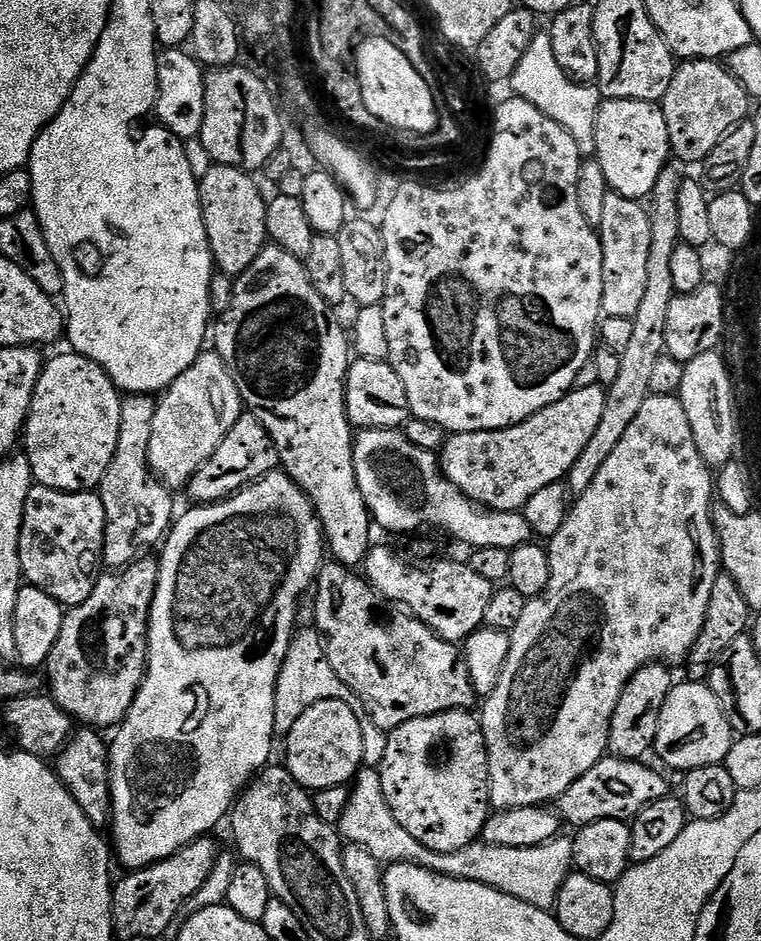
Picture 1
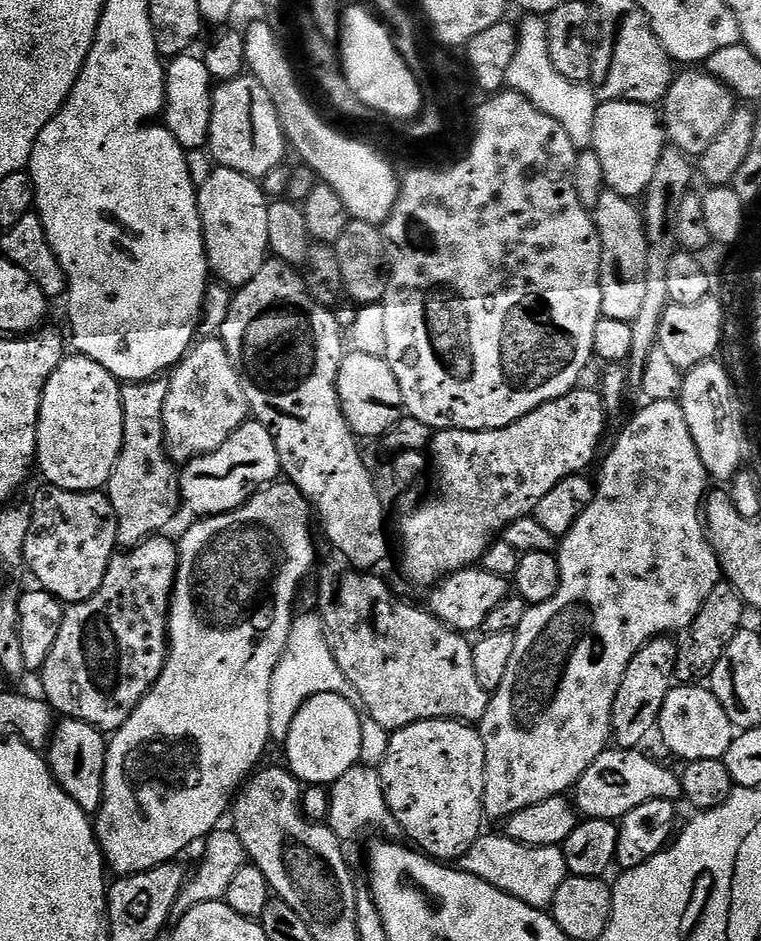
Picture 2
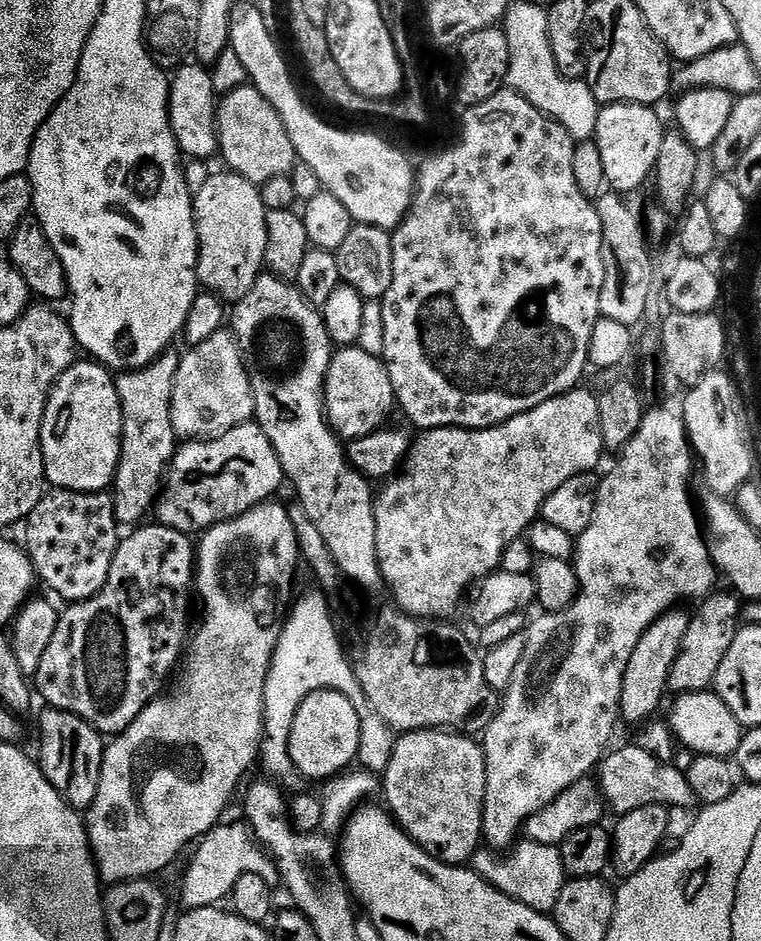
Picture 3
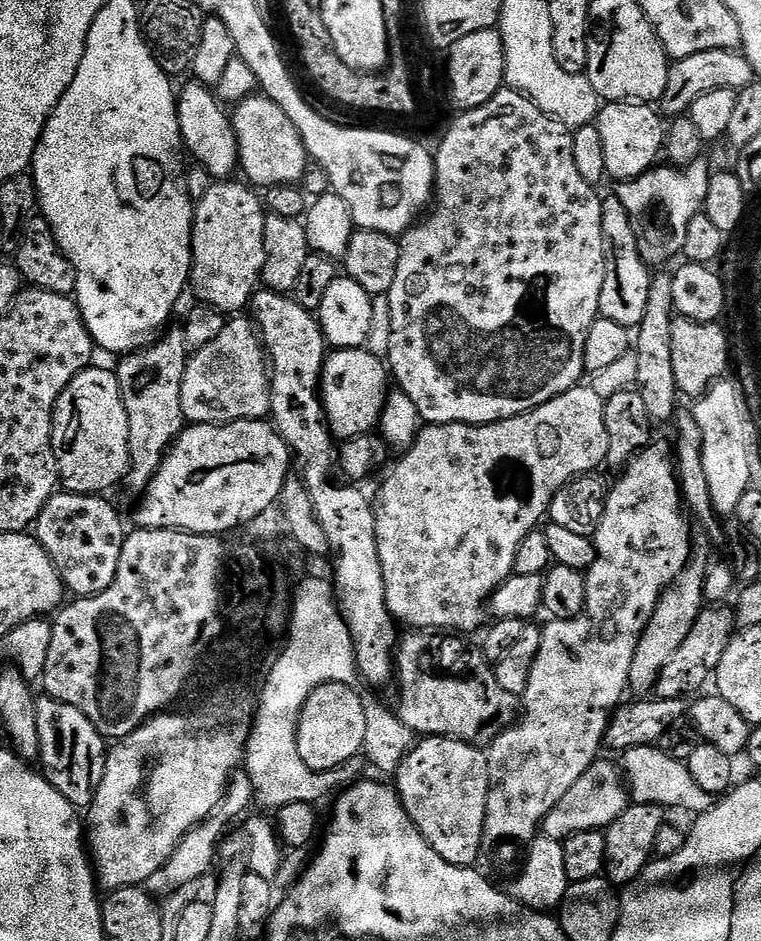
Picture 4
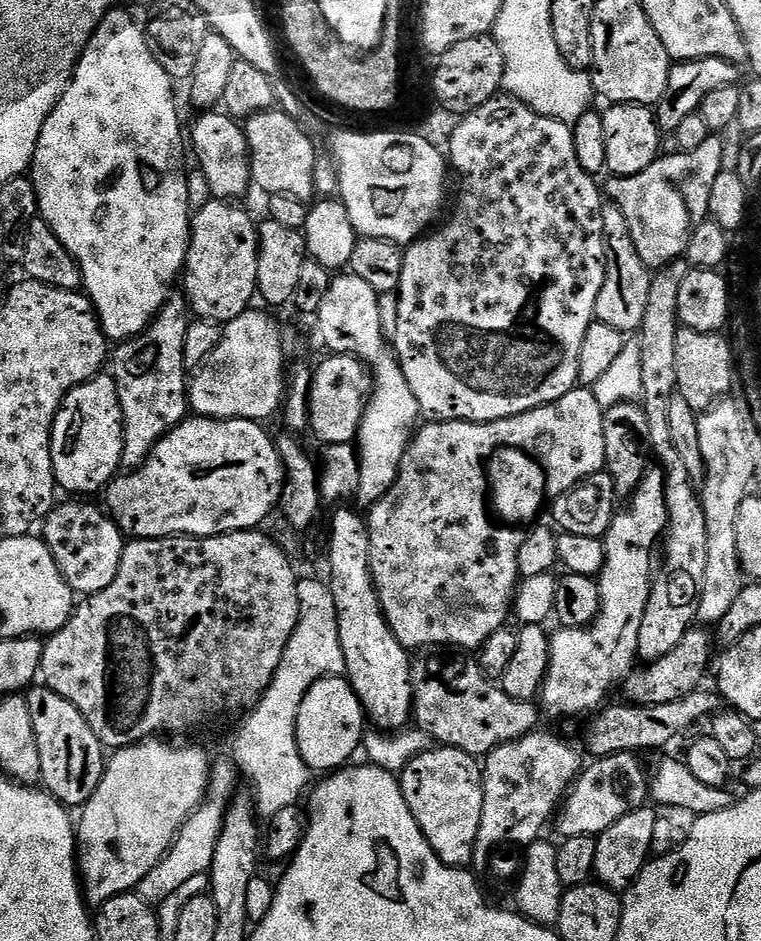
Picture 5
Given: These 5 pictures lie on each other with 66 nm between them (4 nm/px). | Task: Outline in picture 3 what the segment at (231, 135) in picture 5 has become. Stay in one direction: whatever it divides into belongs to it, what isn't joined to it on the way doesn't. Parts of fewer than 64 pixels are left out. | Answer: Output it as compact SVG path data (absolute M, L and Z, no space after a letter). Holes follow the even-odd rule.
M189 62L175 69L168 90L168 121L172 124L176 145L185 157L208 162L212 155L217 155L220 147L216 131L217 111L218 94L212 85L211 71L199 62Z

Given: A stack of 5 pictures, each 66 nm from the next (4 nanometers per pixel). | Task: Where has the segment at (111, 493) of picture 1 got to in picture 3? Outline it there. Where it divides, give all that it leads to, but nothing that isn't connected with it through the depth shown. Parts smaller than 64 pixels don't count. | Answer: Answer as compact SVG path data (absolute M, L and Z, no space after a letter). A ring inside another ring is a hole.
M169 350L144 368L124 370L115 377L122 406L122 446L114 481L117 525L140 526L153 515L169 467L176 457L178 437L172 421L172 399L180 358L179 351Z

